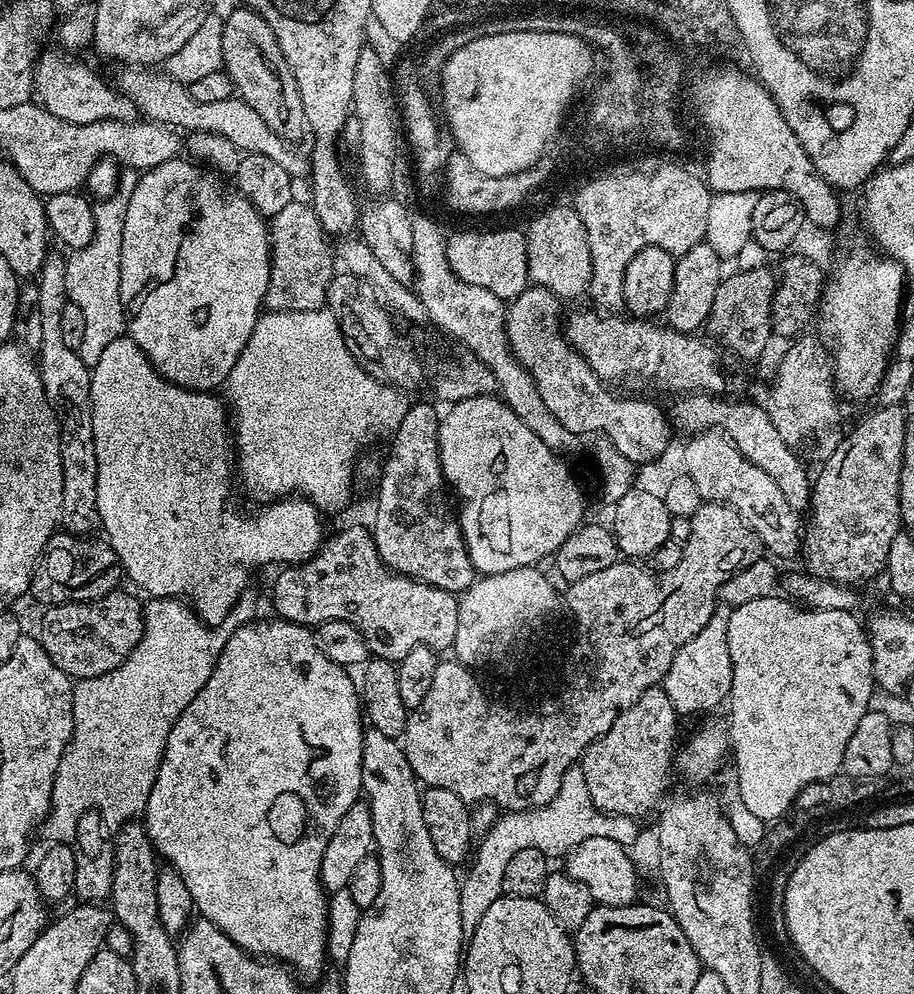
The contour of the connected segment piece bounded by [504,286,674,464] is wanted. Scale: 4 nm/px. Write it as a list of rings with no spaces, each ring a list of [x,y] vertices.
[[[529,286],[516,295],[506,308],[504,328],[508,331],[508,344],[520,365],[534,378],[542,402],[577,438],[587,432],[606,434],[624,456],[638,458],[640,464],[658,458],[666,450],[674,432],[669,417],[656,404],[644,400],[615,400],[605,385],[590,370],[590,366],[573,350],[562,327],[562,301],[550,290]]]

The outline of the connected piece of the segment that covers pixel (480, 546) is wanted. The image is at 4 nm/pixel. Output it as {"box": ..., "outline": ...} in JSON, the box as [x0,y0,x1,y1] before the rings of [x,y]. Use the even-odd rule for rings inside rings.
{"box":[438,395,585,576],"outline":[[[495,395],[466,398],[465,400],[460,400],[457,404],[451,405],[447,411],[448,413],[443,413],[440,416],[440,429],[438,430],[440,465],[444,471],[445,481],[451,487],[452,484],[456,487],[456,496],[460,499],[458,519],[470,554],[470,562],[476,567],[476,571],[480,576],[493,576],[494,574],[502,574],[506,570],[531,568],[539,565],[541,558],[556,553],[558,546],[562,546],[562,542],[566,542],[566,538],[570,538],[572,531],[580,527],[585,519],[584,492],[580,489],[579,482],[572,477],[572,472],[568,469],[567,462],[564,461],[567,459],[561,458],[557,452],[550,450],[550,446],[546,446],[546,442],[542,442],[542,438],[538,438],[538,434],[534,434],[528,429],[526,422],[522,422],[522,418],[518,418],[518,414],[514,414],[514,410],[510,410],[507,404]]]}

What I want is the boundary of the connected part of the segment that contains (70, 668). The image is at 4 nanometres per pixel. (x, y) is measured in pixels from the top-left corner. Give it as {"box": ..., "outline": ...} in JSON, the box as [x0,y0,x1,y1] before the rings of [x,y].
{"box":[38,590,144,681],"outline":[[[117,590],[97,600],[70,600],[67,604],[54,604],[43,609],[38,639],[40,645],[50,654],[50,662],[58,666],[73,681],[85,680],[106,674],[124,661],[142,638],[144,629],[144,610],[141,601],[136,601],[125,590]]]}

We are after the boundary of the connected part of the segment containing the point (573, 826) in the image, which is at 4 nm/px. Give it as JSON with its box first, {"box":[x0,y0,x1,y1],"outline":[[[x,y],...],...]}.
{"box":[458,765,638,938],"outline":[[[572,765],[563,774],[558,794],[542,808],[526,811],[503,813],[485,834],[481,844],[477,845],[471,857],[468,873],[463,873],[460,880],[460,897],[458,898],[458,914],[462,918],[462,934],[465,938],[478,930],[478,922],[482,922],[482,914],[490,910],[493,902],[498,902],[502,895],[502,873],[510,858],[514,858],[521,850],[540,850],[549,858],[563,857],[574,846],[592,837],[613,838],[624,847],[633,847],[638,838],[637,821],[631,816],[614,816],[598,810],[587,789],[585,775],[579,765]]]}

